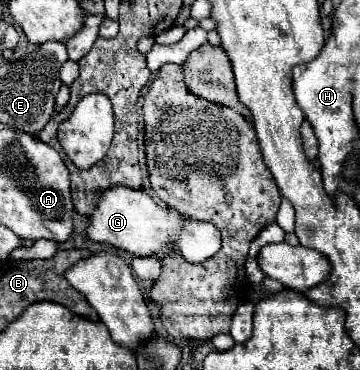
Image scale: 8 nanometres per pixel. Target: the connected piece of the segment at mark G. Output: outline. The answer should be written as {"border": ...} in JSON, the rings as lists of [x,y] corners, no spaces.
{"border":[[[121,185],[109,189],[99,199],[99,205],[89,219],[87,237],[91,241],[109,243],[117,249],[129,251],[135,257],[151,257],[159,251],[179,251],[189,263],[201,263],[215,255],[221,247],[221,231],[215,225],[181,217],[179,211],[155,203],[145,191]]]}

